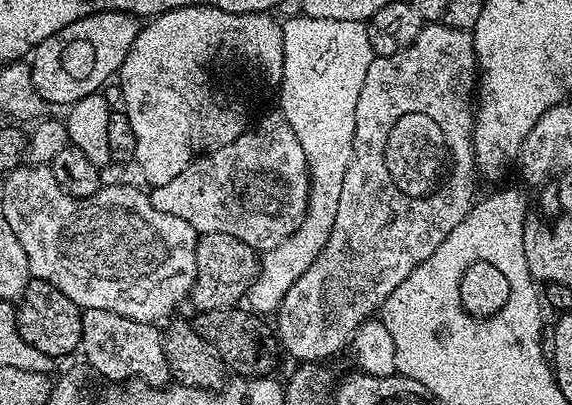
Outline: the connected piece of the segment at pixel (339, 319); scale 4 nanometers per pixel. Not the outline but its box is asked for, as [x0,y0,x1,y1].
[275,21,479,363]

